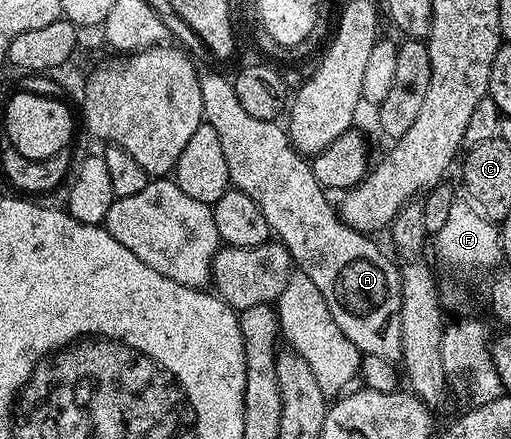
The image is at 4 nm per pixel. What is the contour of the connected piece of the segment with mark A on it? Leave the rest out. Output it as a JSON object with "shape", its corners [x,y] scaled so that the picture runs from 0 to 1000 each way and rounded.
{"shape":[[[419,164],[413,173],[397,171],[393,175],[395,194],[391,196],[391,223],[395,226],[395,262],[401,280],[415,287],[415,296],[423,296],[425,310],[431,314],[431,333],[438,342],[438,369],[446,369],[446,396],[450,399],[450,417],[460,431],[477,442],[485,442],[485,451],[493,451],[493,460],[501,460],[501,469],[509,469],[509,478],[517,478],[517,497],[524,497],[524,515],[530,531],[540,540],[542,554],[552,556],[564,569],[569,595],[579,604],[581,617],[589,626],[611,633],[611,645],[618,651],[618,661],[626,661],[626,670],[634,670],[634,688],[642,688],[642,706],[650,715],[650,724],[658,733],[658,743],[665,743],[665,752],[673,756],[675,770],[695,784],[708,806],[718,811],[734,811],[736,815],[759,815],[761,820],[779,825],[787,818],[787,772],[783,770],[783,697],[787,695],[787,624],[777,599],[769,601],[736,558],[730,556],[726,540],[714,528],[699,528],[689,524],[689,515],[681,515],[669,503],[669,494],[661,490],[656,467],[646,467],[640,431],[632,428],[626,415],[618,415],[618,396],[611,396],[607,385],[607,364],[593,355],[589,346],[575,339],[558,289],[550,292],[550,280],[532,273],[511,273],[509,269],[493,269],[493,260],[485,260],[485,251],[477,251],[477,241],[470,241],[470,223],[462,223],[462,205],[456,189],[448,180],[440,182],[431,166]]]}

